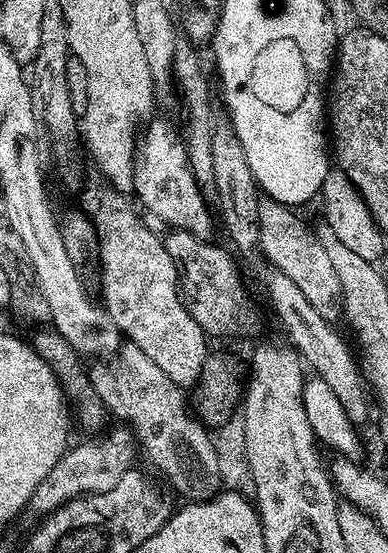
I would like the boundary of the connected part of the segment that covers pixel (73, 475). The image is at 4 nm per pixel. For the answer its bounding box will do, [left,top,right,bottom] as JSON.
[28,424,139,516]

